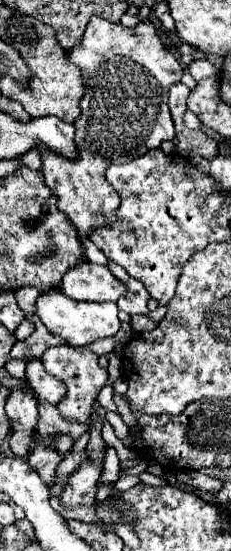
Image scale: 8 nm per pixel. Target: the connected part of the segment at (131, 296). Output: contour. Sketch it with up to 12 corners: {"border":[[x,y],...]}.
{"border":[[107,267],[125,283],[117,307],[129,315],[147,315],[147,289],[123,267]]}

